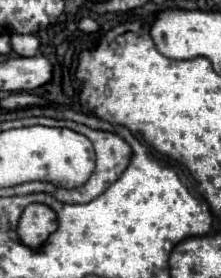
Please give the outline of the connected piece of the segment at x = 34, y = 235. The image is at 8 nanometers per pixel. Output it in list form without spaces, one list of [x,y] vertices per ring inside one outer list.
[[[30,203],[24,209],[16,231],[22,245],[38,251],[56,229],[58,229],[56,211],[44,203]]]

